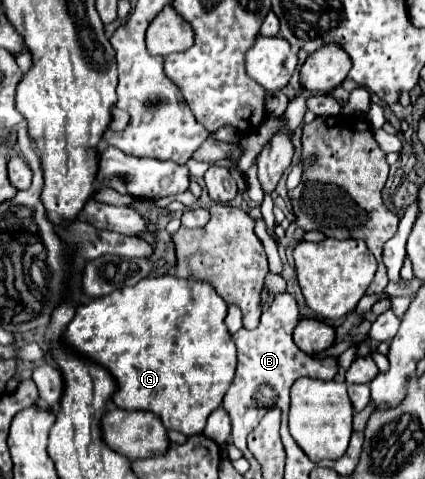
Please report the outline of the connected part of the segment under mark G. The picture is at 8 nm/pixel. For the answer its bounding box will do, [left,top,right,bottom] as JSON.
[62,276,236,436]

